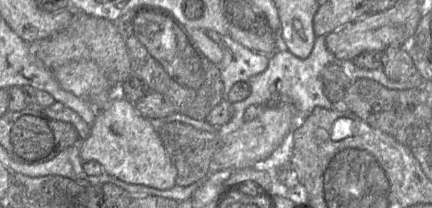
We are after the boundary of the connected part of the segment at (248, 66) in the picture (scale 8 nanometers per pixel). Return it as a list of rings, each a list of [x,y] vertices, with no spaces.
[[[214,30],[204,31],[223,52],[223,59],[217,65],[224,84],[223,98],[227,99],[229,90],[236,82],[248,81],[266,70],[270,55],[255,52]]]

